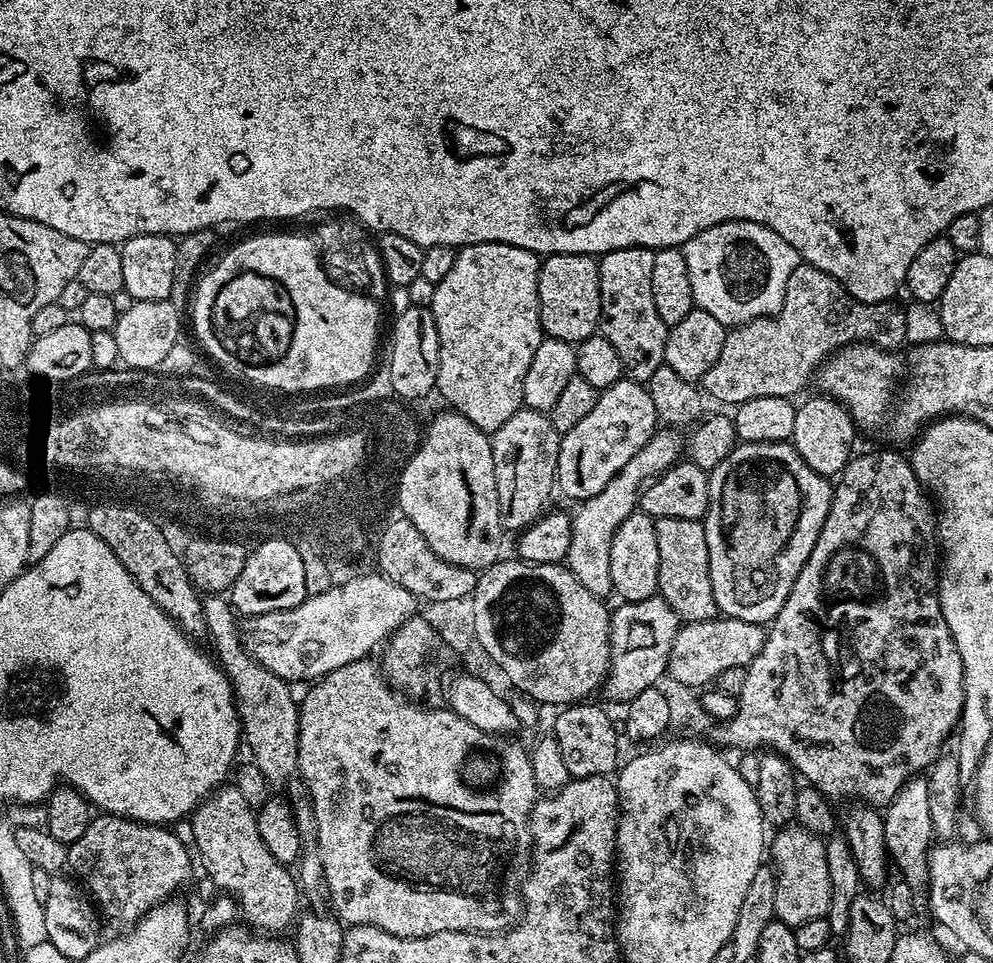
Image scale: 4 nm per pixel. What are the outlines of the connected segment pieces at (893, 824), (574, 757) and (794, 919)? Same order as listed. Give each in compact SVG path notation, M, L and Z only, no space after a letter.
M913 776L900 788L898 794L887 805L884 812L883 836L886 838L886 846L889 857L893 859L894 866L900 870L901 881L904 881L915 892L925 891L928 887L929 864L928 854L931 851L934 840L934 830L930 820L927 779L922 776Z
M581 702L561 707L551 728L562 749L562 762L566 762L569 777L574 780L591 776L611 777L621 763L620 748L616 745L617 725L616 728L612 725L606 709L592 703Z
M785 826L775 835L770 840L770 860L772 856L776 881L775 919L794 930L802 922L827 917L832 906L832 879L830 870L826 870L825 841L799 826Z

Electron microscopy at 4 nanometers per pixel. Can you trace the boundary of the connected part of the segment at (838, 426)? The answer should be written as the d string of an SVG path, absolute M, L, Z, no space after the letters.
M815 394L803 405L797 407L794 414L794 434L791 445L802 454L802 462L810 466L818 474L829 478L839 477L854 455L852 447L856 444L858 429L852 420L852 415L843 404L833 400L827 394Z

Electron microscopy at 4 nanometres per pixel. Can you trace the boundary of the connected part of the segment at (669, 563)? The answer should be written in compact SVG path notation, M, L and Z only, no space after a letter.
M662 518L655 521L658 540L658 594L681 621L693 624L717 619L714 586L710 582L710 562L704 525L690 518Z

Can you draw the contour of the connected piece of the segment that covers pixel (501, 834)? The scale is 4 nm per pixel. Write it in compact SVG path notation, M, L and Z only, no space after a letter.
M371 659L349 662L331 670L316 680L299 701L300 729L298 730L298 769L306 795L312 806L316 823L315 851L320 854L324 871L323 887L332 899L331 911L345 925L369 924L371 928L386 930L402 938L422 938L446 930L459 932L506 932L522 915L522 889L524 877L530 871L532 833L528 830L528 817L538 799L534 782L532 757L527 747L515 744L508 736L491 736L478 726L470 726L457 712L447 707L420 708L419 703L405 698L387 680L383 671L371 664Z

